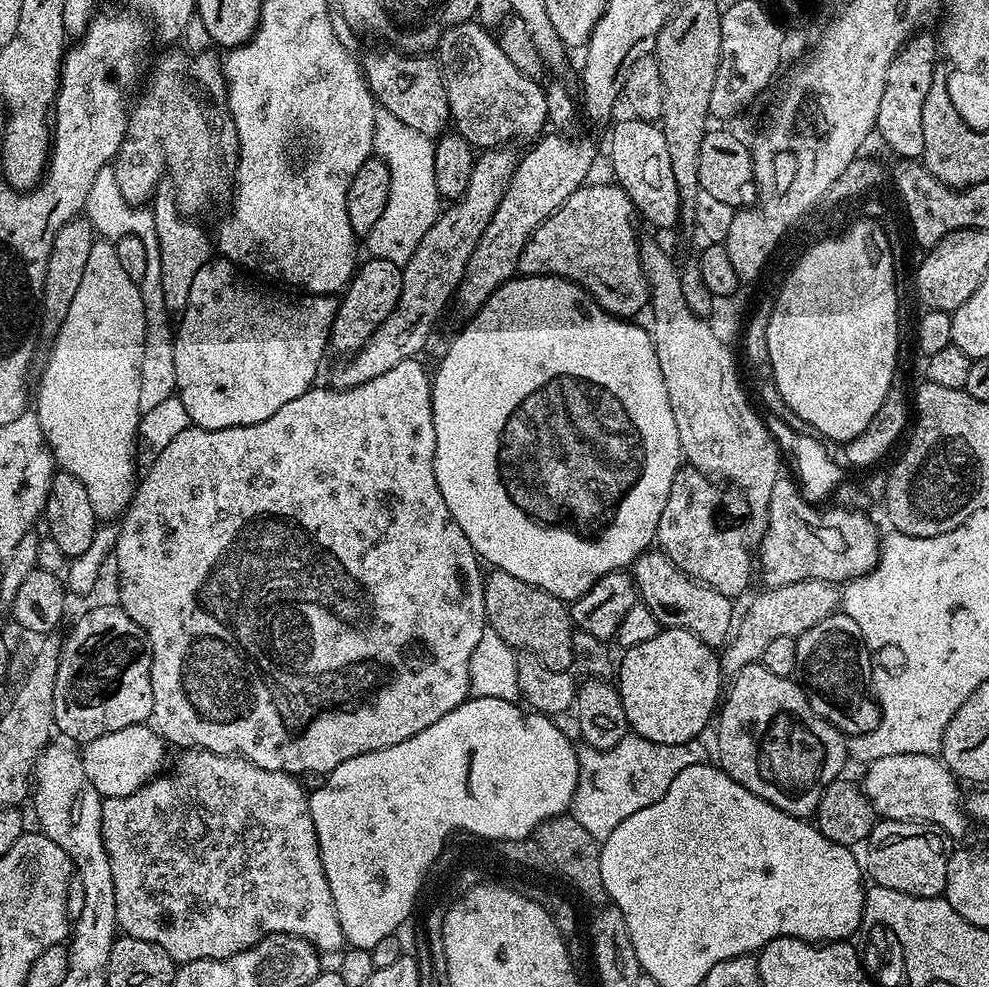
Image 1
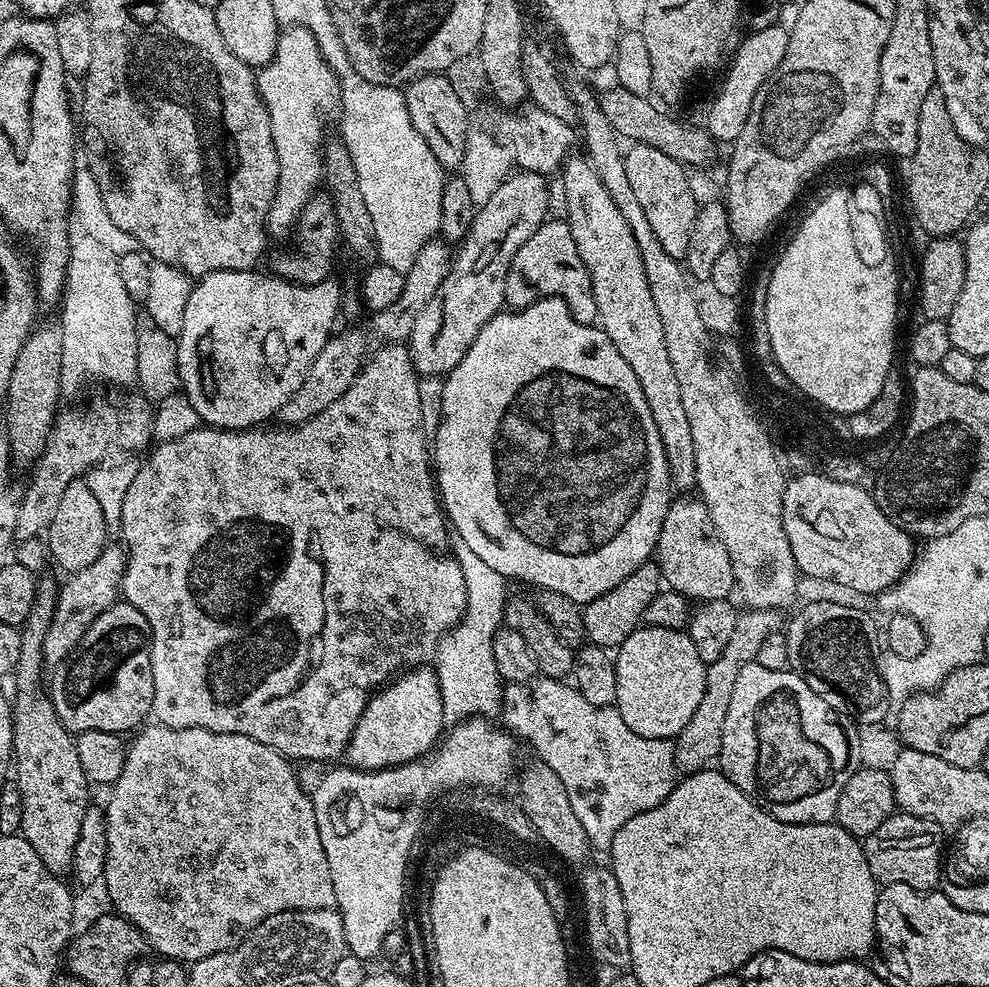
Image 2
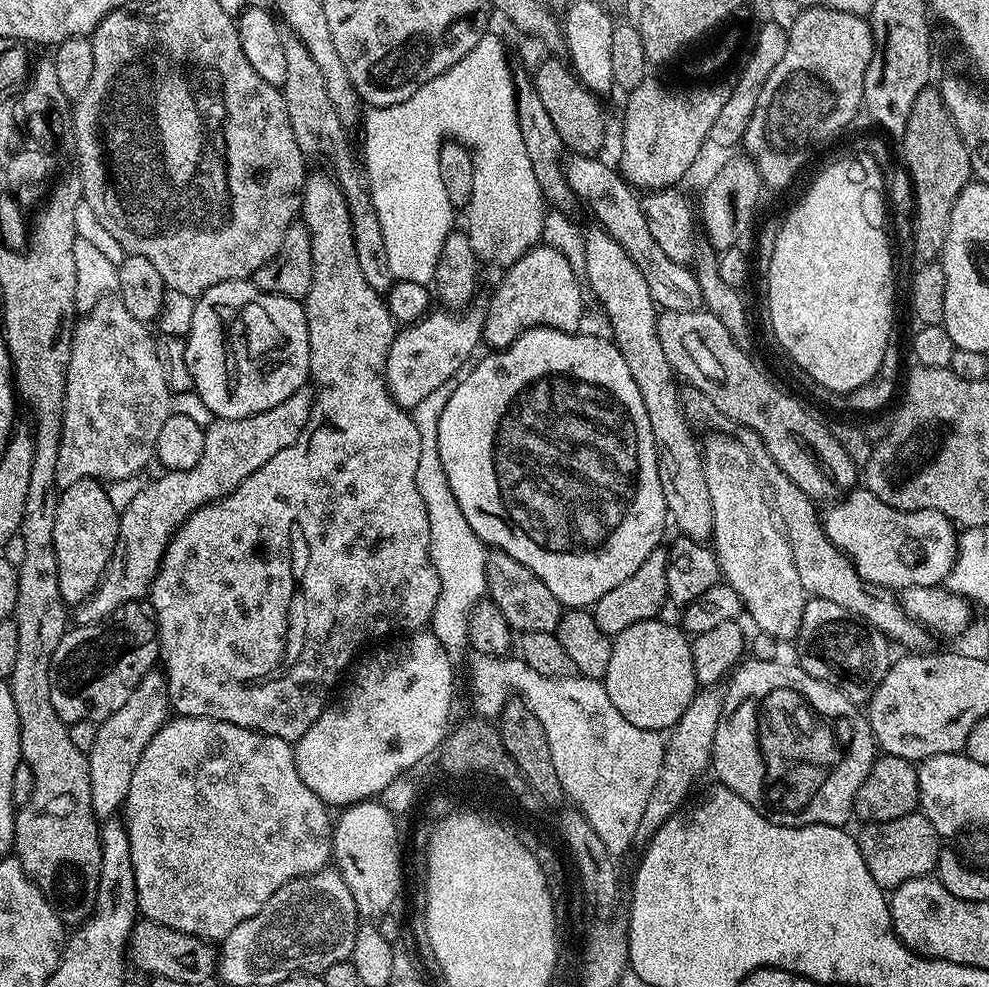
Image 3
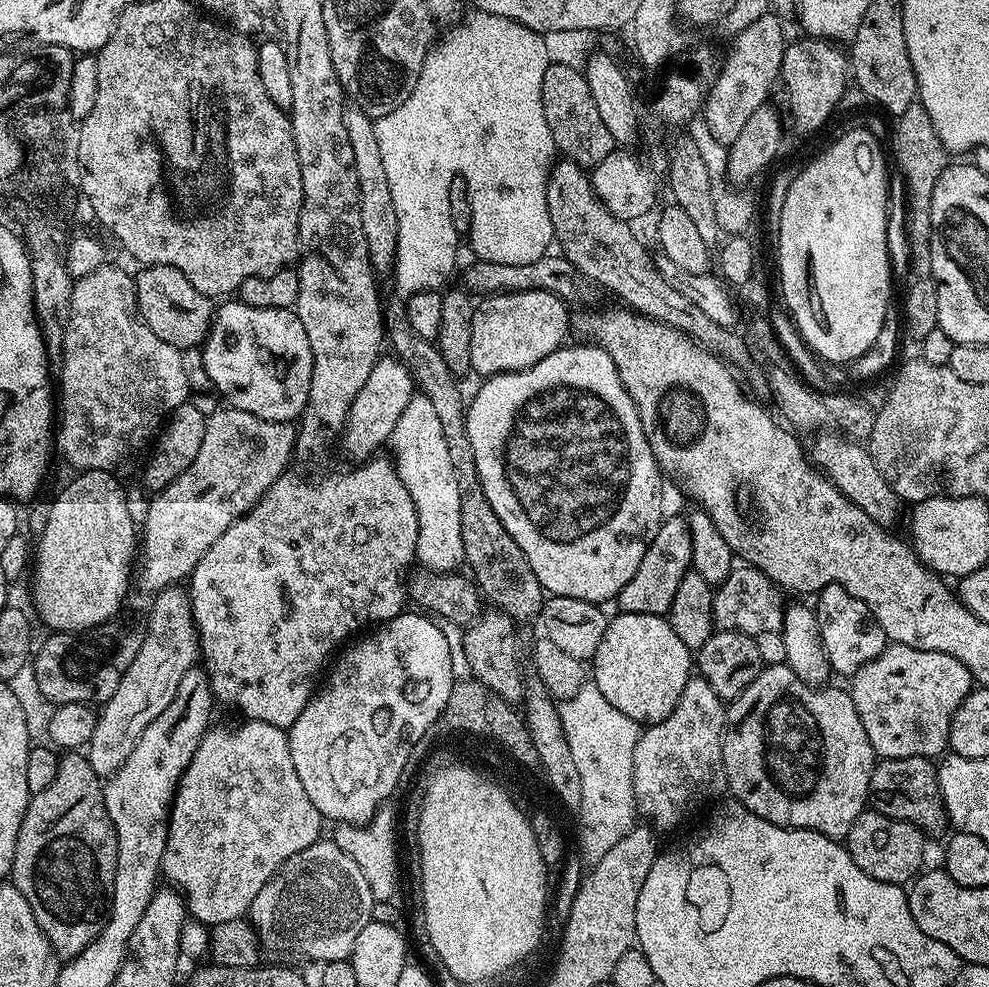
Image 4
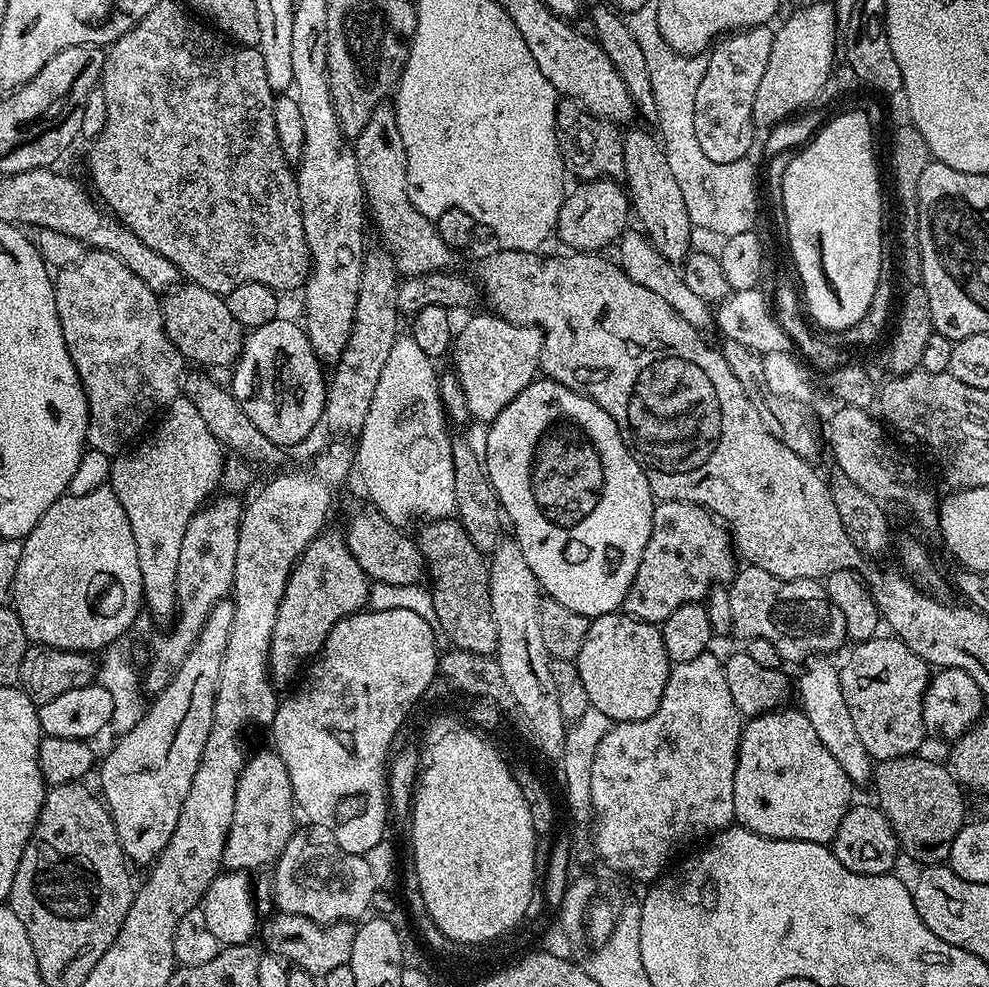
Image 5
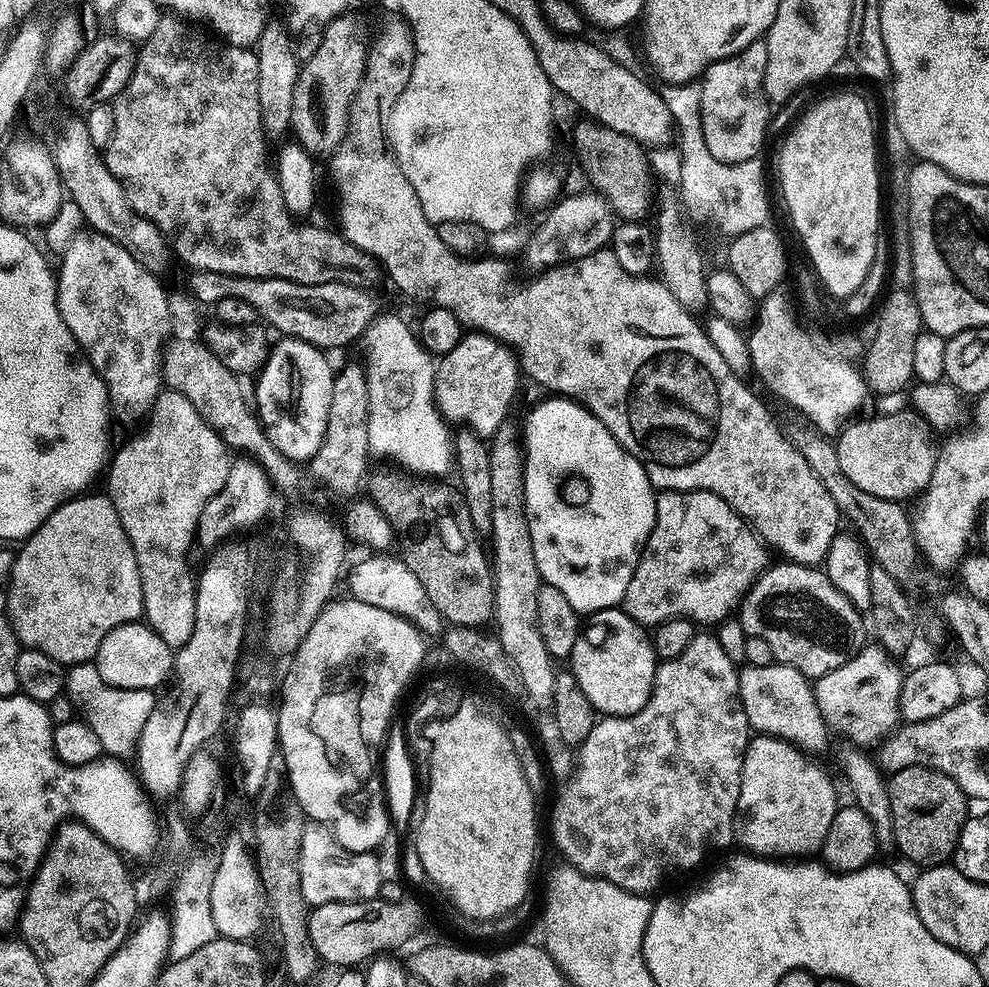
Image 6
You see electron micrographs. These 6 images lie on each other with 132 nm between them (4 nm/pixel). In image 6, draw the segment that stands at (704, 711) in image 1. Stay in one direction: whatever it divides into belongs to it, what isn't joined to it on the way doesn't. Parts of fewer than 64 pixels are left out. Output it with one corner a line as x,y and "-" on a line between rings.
614,607
593,612
587,617
578,642
574,642
570,671
597,713
604,716
633,716
642,710
642,706
646,706
650,698
657,663
651,635
619,607

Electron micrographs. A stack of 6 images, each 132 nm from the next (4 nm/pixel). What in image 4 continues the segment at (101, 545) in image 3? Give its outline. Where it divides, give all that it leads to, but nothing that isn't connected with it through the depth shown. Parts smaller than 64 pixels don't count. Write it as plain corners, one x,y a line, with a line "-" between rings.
90,470
89,472
81,471
79,474
76,474
76,477
73,478
72,481
69,482
68,485
65,486
64,489
61,490
60,493
56,496
56,501
51,501
48,504
48,517
46,518
46,526
42,529
40,533
38,533
38,540
40,540
40,545
35,545
34,548
34,567
31,569
30,572
30,580
32,576
32,580
36,583
36,604
40,607
40,620
42,623
48,627
48,630
52,632
84,632
87,628
93,628
94,626
98,626
99,624
105,624
106,621
113,619
117,615
116,612
119,610
120,607
124,604
124,595
128,592
128,584
130,588
130,581
133,579
134,576
134,557
137,555
138,552
138,524
132,521
132,508
128,505
128,496
124,493
124,488
122,485
119,484
117,477
113,475
113,473
107,472
106,470

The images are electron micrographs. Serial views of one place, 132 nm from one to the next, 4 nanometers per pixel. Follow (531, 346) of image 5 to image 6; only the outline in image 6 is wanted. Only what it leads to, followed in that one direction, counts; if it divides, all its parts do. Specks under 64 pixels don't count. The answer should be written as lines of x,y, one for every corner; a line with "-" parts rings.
469,331
436,364
436,409
449,425
463,426
479,436
491,438
509,419
516,387
522,381
522,369
516,353
483,332

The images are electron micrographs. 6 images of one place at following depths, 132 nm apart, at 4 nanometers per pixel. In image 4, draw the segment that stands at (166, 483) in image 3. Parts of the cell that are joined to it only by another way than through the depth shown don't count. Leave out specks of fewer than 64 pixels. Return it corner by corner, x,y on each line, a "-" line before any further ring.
220,406
216,412
210,414
204,422
204,437
202,438
202,447
198,450
198,458
194,458
194,462
190,462
190,466
186,466
186,470
182,470
182,474
178,474
178,478
174,478
174,482
167,484
165,488
159,489
155,493
156,496
148,504
148,513
144,516
144,524
142,520
142,527
138,532
138,559
134,564
134,584
141,588
144,592
155,594
161,592
163,588
170,588
179,585
181,582
187,581
191,576
194,566
198,564
202,558
202,554
206,554
206,550
210,550
210,546
214,546
214,542
218,542
218,538
222,538
222,534
226,534
226,530
238,518
242,518
250,511
259,500
264,497
266,490
270,490
270,486
274,486
274,482
284,472
289,471
288,464
294,460
294,453
296,452
296,437
298,435
298,428
292,422
270,422
258,418
254,414
250,414
246,410
238,410
231,406

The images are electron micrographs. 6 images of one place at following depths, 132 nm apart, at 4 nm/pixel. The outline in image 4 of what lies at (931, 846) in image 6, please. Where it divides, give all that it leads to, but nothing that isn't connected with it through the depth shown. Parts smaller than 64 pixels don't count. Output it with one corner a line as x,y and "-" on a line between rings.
927,756
881,759
872,770
868,794
875,811
902,822
910,822
925,834
949,827
948,811
940,793
940,774
937,765

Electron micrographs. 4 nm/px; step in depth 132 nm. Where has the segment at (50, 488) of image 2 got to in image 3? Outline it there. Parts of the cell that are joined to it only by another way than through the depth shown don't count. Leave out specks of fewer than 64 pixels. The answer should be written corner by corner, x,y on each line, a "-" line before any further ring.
105,298
83,313
75,322
66,374
62,438
58,446
56,486
64,489
79,480
111,482
128,479
143,473
148,463
153,463
158,442
158,430
172,411
173,393
168,386
168,373
164,367
158,344
148,333
149,325
134,318
119,298

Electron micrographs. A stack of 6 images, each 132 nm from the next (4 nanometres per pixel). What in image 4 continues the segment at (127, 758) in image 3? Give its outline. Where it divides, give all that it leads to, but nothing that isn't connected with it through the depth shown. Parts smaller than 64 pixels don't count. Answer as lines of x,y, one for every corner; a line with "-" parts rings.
183,587
163,588
155,593
152,609
148,612
148,628
143,629
144,641
130,670
122,674
122,682
114,694
99,709
94,734
86,746
86,755
94,774
102,778
114,775
130,758
130,750
142,738
142,730
174,702
182,678
197,663
200,641
196,639
196,623
192,620
192,607

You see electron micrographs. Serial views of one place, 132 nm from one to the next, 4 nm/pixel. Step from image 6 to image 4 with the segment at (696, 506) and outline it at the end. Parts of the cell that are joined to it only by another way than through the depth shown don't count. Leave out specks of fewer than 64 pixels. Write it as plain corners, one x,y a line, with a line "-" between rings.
672,516
663,521
648,544
646,554
642,554
642,562
638,562
638,570
634,570
634,578
622,586
616,595
615,607
620,612
630,614
654,614
664,616
670,610
670,602
674,602
674,593
678,591
678,582
690,571
692,566
692,543
687,519

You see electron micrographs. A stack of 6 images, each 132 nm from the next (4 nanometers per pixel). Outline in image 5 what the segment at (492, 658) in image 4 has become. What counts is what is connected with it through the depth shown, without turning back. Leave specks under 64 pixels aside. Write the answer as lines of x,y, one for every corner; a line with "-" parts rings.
459,519
429,520
421,528
424,529
418,535
418,543
430,580
432,576
432,608
436,611
434,620
443,639
445,636
452,640
448,642
453,648
492,656
496,651
498,630
494,626
494,614
490,606
489,561
485,553
474,546

